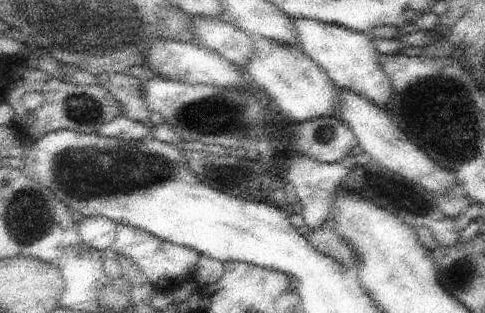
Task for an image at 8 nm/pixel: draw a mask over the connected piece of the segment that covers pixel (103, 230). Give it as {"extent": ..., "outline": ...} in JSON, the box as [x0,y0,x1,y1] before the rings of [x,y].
{"extent":[78,216,118,252],"outline":[[[89,216],[78,225],[78,234],[81,239],[98,250],[111,252],[118,235],[118,223],[105,216]]]}

